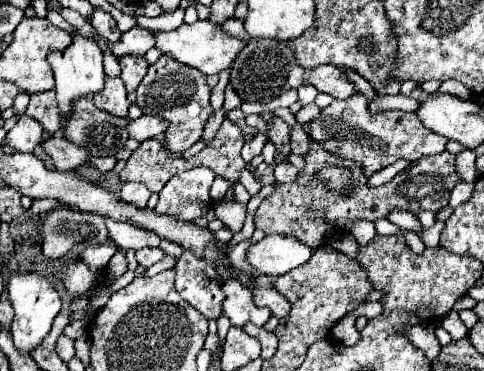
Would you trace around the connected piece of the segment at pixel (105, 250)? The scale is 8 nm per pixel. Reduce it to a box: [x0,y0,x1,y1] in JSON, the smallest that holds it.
[80,245,117,273]

